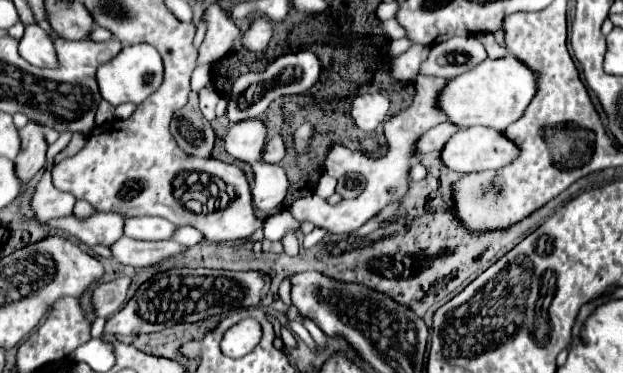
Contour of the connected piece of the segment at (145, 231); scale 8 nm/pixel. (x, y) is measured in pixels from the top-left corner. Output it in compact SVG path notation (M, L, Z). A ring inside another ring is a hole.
M125 218L123 234L135 240L169 240L177 226L163 218Z

